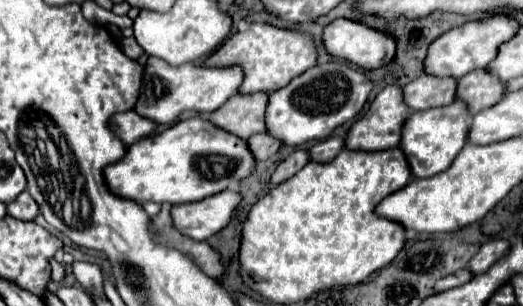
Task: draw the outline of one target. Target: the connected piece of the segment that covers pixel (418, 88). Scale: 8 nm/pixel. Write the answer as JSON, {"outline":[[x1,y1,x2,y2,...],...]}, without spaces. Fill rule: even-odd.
{"outline":[[422,74,404,88,404,102,412,112,446,106,456,100,456,84,456,78,438,78]]}

